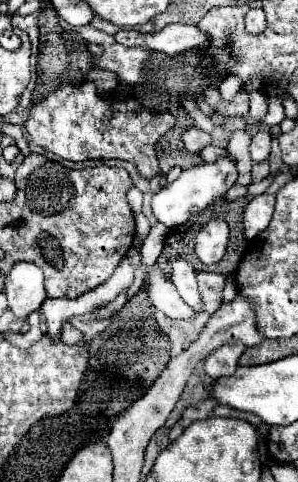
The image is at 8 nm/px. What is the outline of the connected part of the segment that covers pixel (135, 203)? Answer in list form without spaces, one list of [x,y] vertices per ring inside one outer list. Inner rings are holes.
[[[132,187],[127,193],[127,201],[133,212],[140,213],[143,206],[142,193],[135,187]]]

